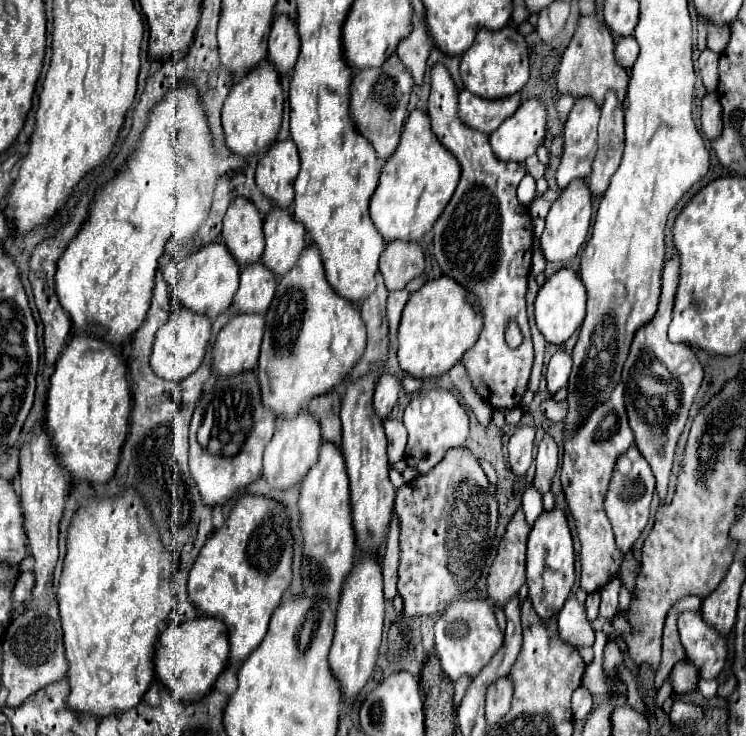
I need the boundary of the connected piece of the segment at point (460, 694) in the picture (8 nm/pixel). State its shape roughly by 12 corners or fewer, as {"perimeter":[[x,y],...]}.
{"perimeter":[[468,676],[454,682],[454,706],[464,698],[468,690]]}

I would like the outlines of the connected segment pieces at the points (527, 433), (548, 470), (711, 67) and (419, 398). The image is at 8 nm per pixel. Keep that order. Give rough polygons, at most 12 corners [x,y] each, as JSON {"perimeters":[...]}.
{"perimeters":[[[518,428],[508,442],[516,476],[532,464],[534,428]],[[544,436],[538,446],[534,486],[550,492],[558,468],[558,444]],[[708,48],[700,52],[698,66],[706,92],[718,88],[718,58]],[[448,390],[416,394],[404,410],[404,460],[428,474],[468,436]]]}

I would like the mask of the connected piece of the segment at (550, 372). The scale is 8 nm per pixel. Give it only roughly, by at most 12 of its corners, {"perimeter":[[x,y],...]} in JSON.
{"perimeter":[[558,350],[546,370],[548,392],[568,384],[572,356]]}

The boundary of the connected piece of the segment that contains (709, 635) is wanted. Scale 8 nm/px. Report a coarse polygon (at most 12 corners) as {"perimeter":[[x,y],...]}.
{"perimeter":[[702,610],[678,616],[686,658],[714,680],[728,658],[728,638]]}

